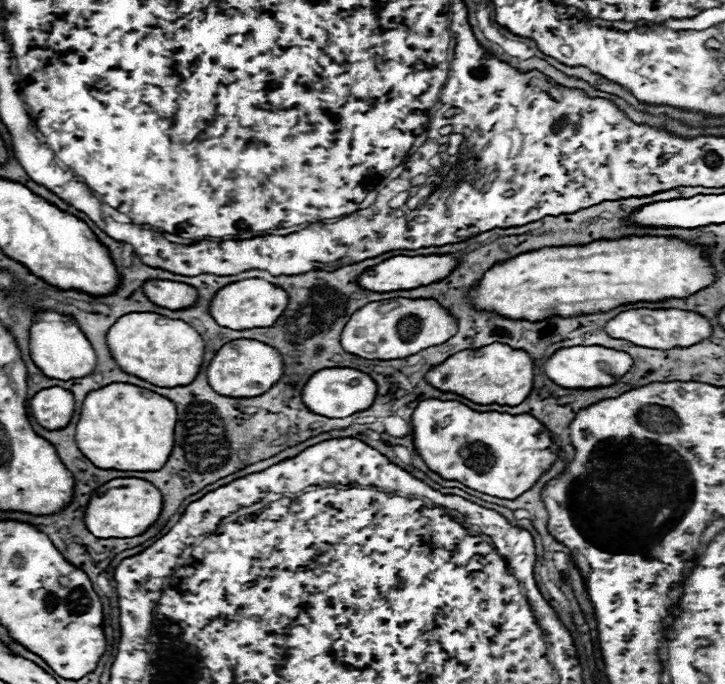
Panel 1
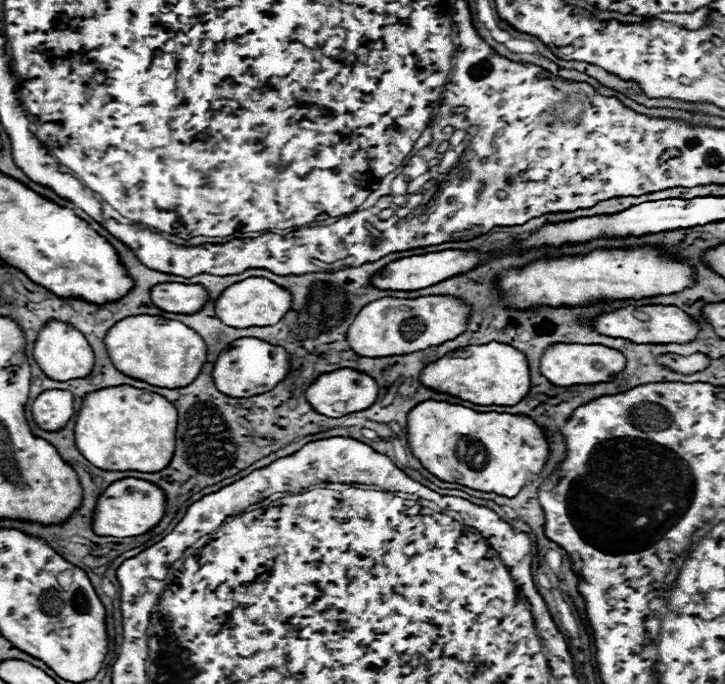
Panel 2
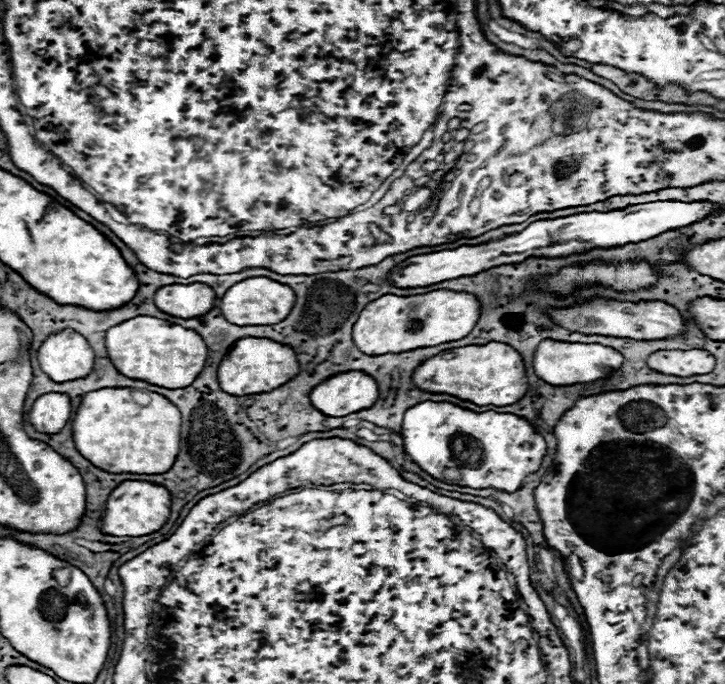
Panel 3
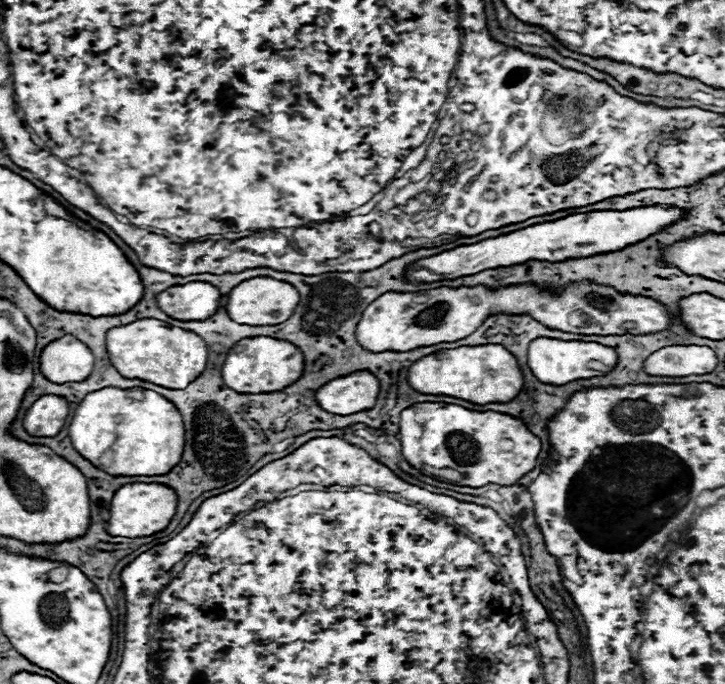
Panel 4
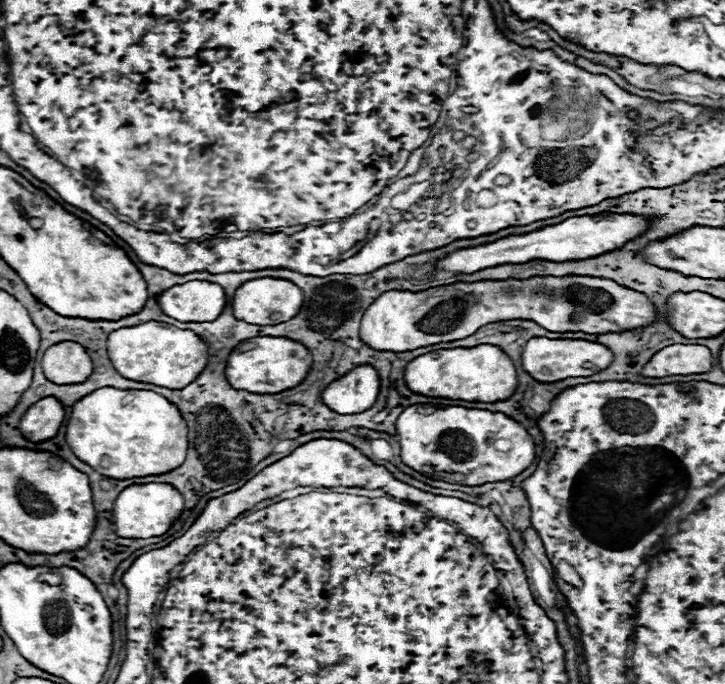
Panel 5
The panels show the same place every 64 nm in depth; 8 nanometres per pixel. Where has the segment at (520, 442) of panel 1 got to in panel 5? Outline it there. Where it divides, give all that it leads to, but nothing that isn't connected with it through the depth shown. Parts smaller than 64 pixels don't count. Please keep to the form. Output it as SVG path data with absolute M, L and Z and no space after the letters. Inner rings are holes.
M416 404L406 408L396 420L396 440L406 466L428 478L464 486L510 480L526 470L536 454L530 434L516 420L502 412L462 406Z

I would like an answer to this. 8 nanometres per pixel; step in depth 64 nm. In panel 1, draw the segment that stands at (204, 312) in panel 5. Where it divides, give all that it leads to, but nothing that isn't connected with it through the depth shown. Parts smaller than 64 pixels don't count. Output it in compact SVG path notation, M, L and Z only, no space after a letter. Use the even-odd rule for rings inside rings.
M152 280L144 286L144 292L154 304L168 310L190 308L198 300L198 290L194 286L170 280Z

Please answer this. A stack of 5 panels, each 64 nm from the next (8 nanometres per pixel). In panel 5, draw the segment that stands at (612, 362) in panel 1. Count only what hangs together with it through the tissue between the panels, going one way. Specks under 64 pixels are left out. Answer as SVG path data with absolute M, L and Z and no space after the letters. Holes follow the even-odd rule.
M544 336L530 338L522 350L522 368L538 382L558 382L564 378L576 378L576 376L592 376L612 362L612 352L598 344L588 340L550 340Z

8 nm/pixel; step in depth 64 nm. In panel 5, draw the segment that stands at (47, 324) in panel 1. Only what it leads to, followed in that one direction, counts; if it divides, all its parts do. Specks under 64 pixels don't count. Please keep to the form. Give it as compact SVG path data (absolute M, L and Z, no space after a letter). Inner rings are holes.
M62 342L44 352L42 370L54 384L80 384L92 374L92 358L78 342Z

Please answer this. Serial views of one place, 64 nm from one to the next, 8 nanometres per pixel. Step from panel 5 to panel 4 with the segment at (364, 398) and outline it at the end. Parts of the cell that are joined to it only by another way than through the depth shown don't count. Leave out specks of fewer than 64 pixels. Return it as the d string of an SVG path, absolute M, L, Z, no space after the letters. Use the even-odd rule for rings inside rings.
M356 370L324 384L314 396L326 412L348 416L354 412L370 410L376 404L380 392L378 378L370 370Z

